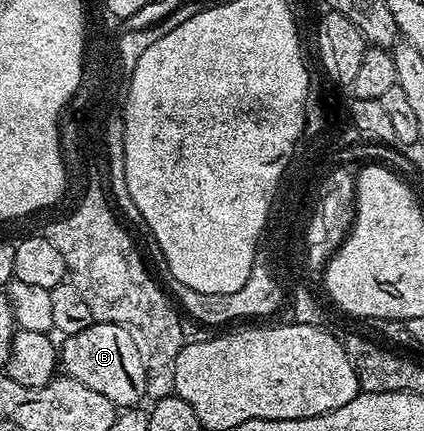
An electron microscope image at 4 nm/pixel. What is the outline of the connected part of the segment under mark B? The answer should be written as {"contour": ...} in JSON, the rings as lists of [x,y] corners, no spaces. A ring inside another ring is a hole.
{"contour":[[[96,322],[82,332],[66,335],[61,342],[61,366],[70,377],[81,380],[93,392],[101,392],[101,396],[113,403],[117,408],[135,408],[144,401],[147,393],[147,377],[145,376],[145,364],[141,364],[141,352],[137,352],[137,344],[133,344],[133,336],[125,328],[108,322]]]}

